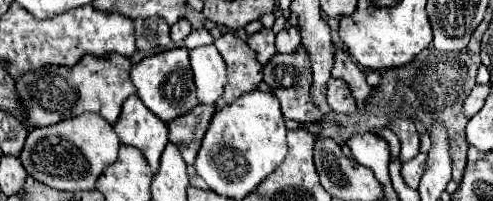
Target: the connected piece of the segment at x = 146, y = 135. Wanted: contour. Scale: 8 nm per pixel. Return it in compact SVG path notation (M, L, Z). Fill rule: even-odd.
M132 95L124 101L122 113L114 123L114 131L124 145L138 147L144 153L152 173L158 171L160 155L168 145L170 129L166 121L158 121L158 117L154 117L154 113L142 105L138 95Z

